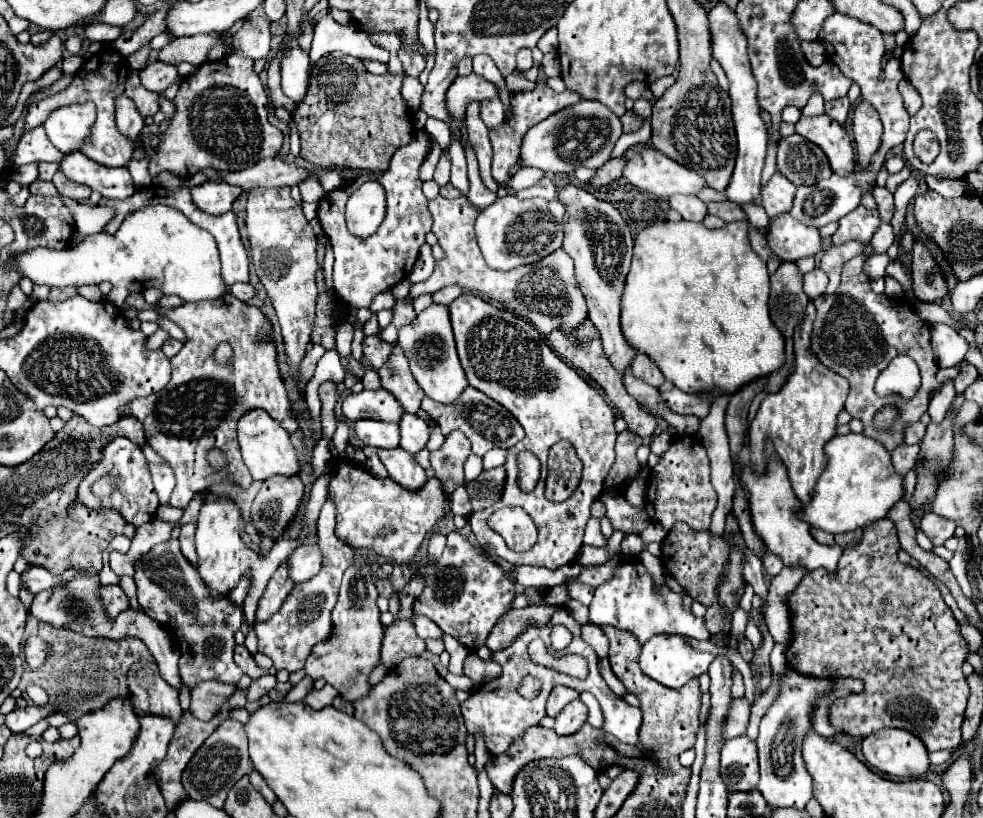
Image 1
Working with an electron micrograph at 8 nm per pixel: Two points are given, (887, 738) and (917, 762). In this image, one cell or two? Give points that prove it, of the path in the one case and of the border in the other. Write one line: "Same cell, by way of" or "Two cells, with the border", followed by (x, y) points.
Same cell, by way of (902, 754)

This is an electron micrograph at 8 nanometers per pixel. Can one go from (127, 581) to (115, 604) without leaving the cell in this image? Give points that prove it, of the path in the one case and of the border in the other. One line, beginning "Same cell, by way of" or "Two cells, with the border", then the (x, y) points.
Two cells, with the border (118, 584), (127, 595), (127, 598), (129, 599), (129, 606)

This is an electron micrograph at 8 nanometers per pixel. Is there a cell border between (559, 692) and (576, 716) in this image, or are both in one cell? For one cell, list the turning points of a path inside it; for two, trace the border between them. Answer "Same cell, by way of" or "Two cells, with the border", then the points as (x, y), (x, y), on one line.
Two cells, with the border (556, 718), (562, 712), (562, 709), (564, 709), (564, 707), (568, 705), (568, 703), (571, 703), (572, 701), (574, 701), (574, 699), (579, 698)

